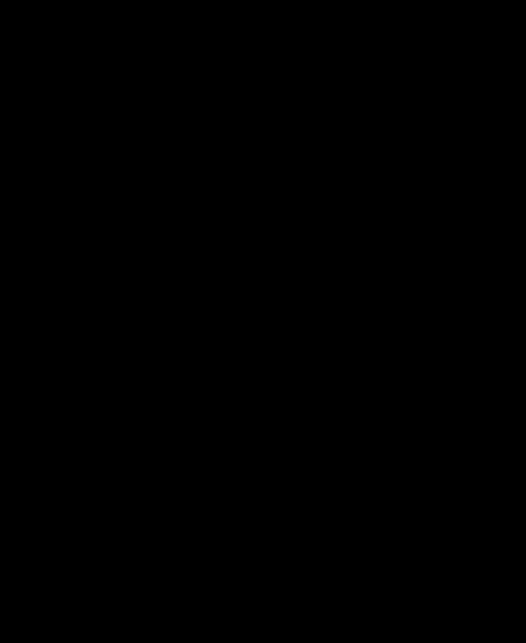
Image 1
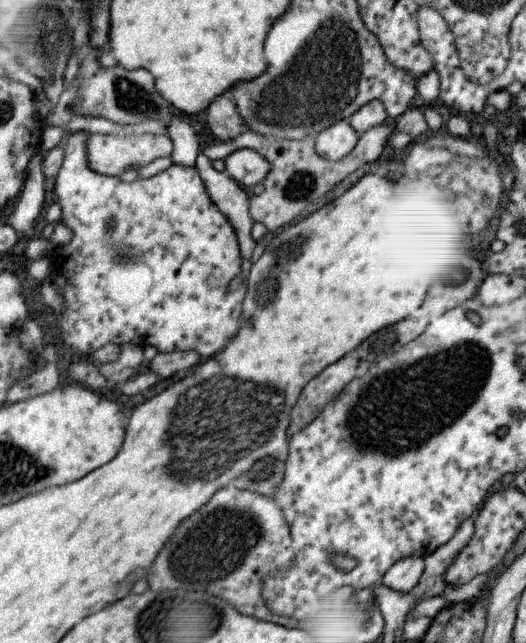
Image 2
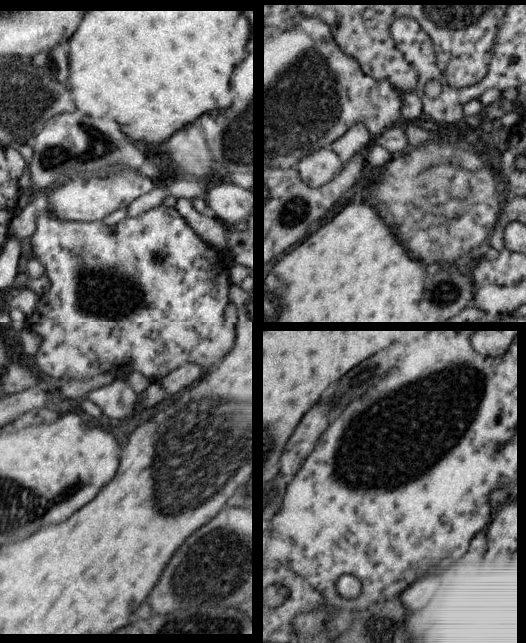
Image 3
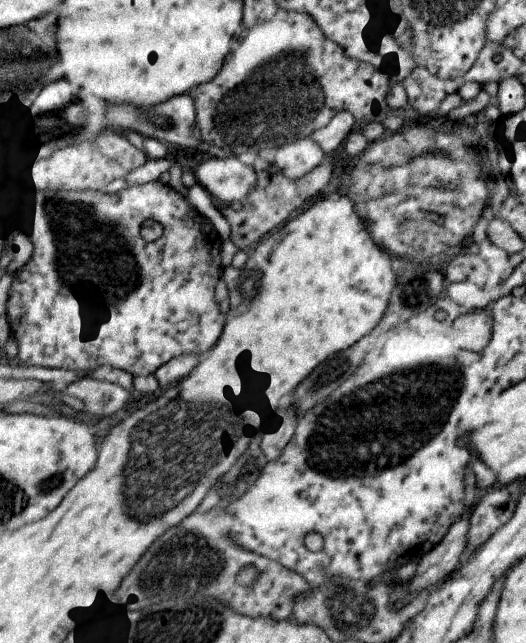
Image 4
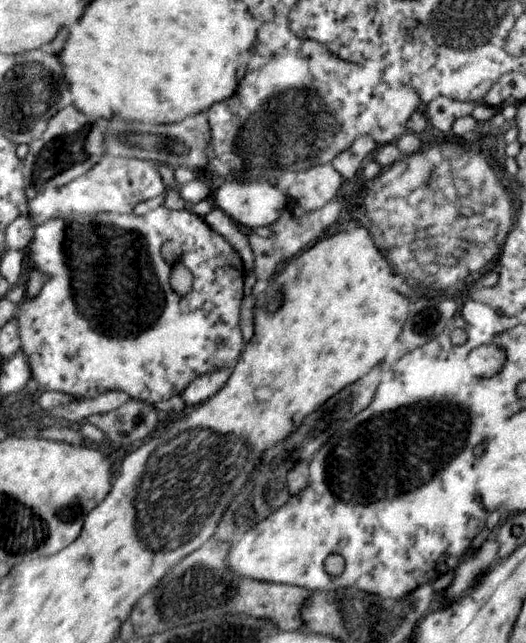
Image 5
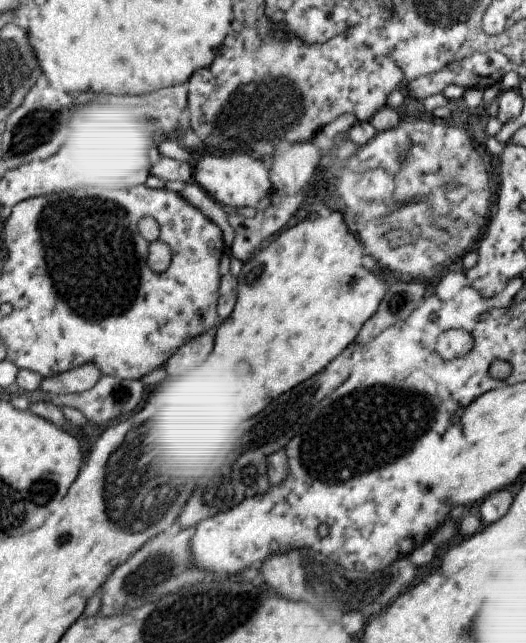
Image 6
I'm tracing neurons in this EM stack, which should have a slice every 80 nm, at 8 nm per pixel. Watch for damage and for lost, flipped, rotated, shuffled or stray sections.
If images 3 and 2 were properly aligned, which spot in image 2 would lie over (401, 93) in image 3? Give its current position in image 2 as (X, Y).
(419, 77)

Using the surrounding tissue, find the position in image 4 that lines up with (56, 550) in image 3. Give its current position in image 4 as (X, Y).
(36, 540)

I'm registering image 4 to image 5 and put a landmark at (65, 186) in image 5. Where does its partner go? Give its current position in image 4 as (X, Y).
(44, 161)

